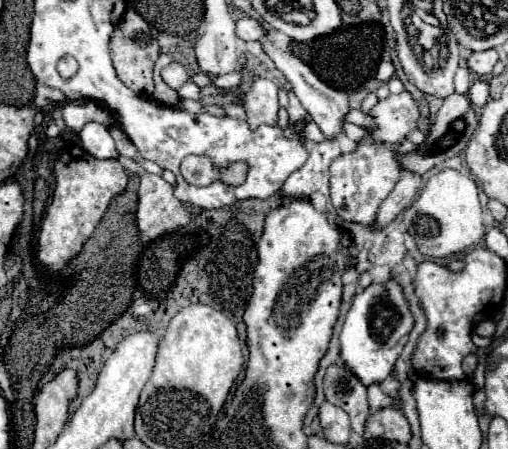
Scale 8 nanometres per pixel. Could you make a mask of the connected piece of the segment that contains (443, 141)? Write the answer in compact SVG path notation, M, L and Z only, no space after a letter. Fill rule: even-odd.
M453 93L443 101L441 109L437 111L437 117L435 117L435 123L431 125L431 135L427 137L427 141L423 145L419 145L419 151L415 151L411 155L401 155L399 157L401 165L413 173L425 175L431 167L461 153L467 147L467 141L471 139L471 135L475 133L477 127L479 127L479 121L477 121L477 115L473 111L469 97L461 95L461 93Z

